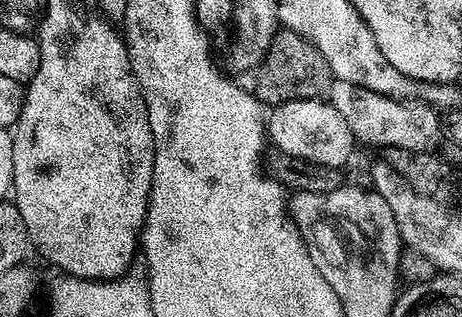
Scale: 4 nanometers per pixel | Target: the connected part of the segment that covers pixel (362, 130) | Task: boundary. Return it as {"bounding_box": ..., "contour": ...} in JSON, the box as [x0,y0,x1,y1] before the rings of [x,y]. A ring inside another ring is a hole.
{"bounding_box":[328,79,444,152],"contour":[[[331,79],[328,103],[348,122],[348,130],[352,130],[355,141],[359,145],[375,144],[379,150],[403,148],[428,152],[437,149],[438,135],[443,135],[444,124],[435,109],[421,102],[393,100],[372,90],[364,90],[364,86],[356,86],[352,82]]]}

